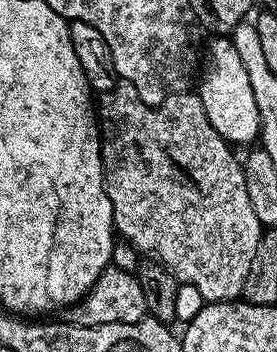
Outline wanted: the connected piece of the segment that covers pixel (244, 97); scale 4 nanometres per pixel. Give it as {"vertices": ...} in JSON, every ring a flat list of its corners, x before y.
{"vertices":[[217,36,205,54,203,82,199,86,198,94,202,98,202,106,205,114,221,134,221,138,232,146,247,144,251,146,259,140,259,115,257,114,257,102,254,101,253,90,250,89,249,74,238,57,236,47,233,46,230,37]]}

